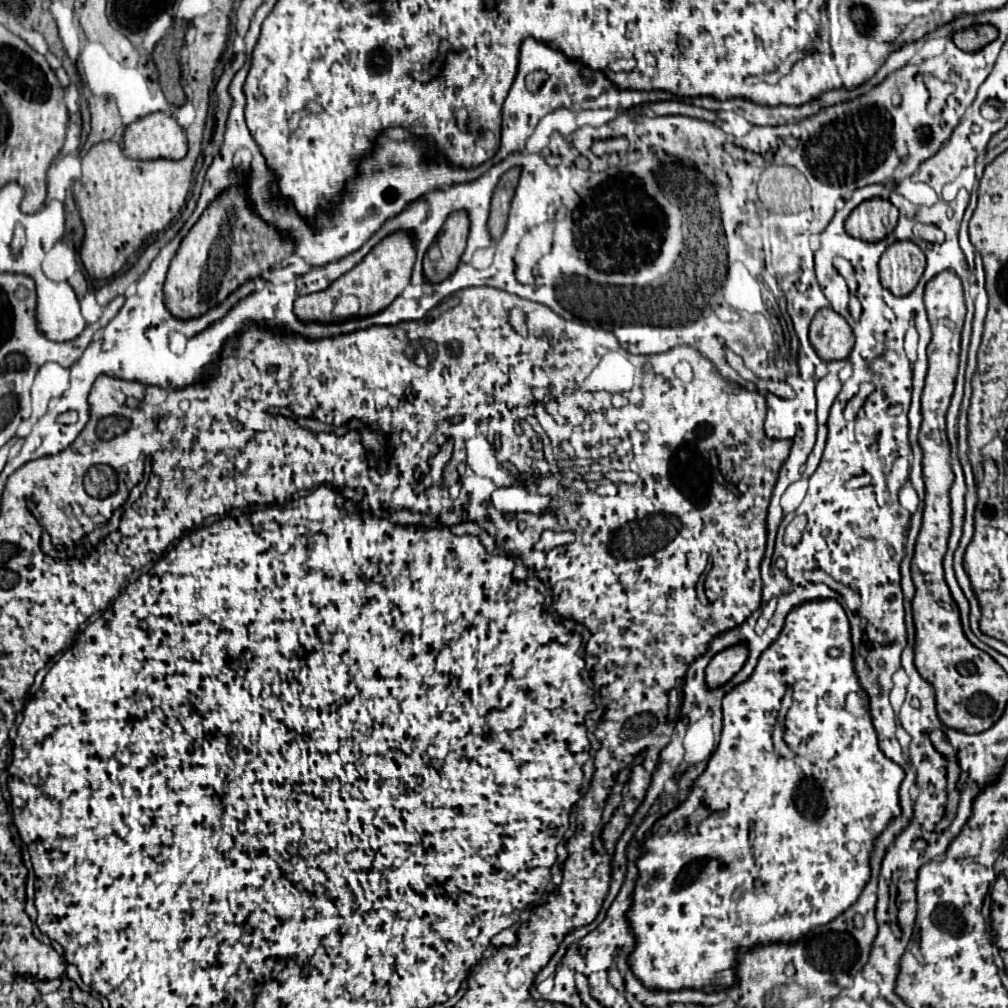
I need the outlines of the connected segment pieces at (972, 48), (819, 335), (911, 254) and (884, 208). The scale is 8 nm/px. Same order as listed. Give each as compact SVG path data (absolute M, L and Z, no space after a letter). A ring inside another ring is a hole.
M975 26L963 32L953 34L953 42L957 48L963 52L979 52L987 44L991 44L997 38L997 28L995 26Z
M821 308L815 314L809 326L809 340L817 356L825 362L845 360L855 344L851 326L831 308Z
M915 242L891 244L879 262L881 284L895 296L907 296L913 292L925 270L925 254Z
M869 200L859 204L845 222L845 232L865 242L883 240L897 226L897 208L887 200Z

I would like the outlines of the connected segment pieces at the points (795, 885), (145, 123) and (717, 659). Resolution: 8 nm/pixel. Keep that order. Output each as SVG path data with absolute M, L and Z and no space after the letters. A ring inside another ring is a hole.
M815 600L801 604L799 608L791 610L785 626L769 650L761 654L755 672L751 678L743 684L739 684L735 690L725 694L723 698L723 734L717 750L707 762L705 772L697 778L697 782L691 788L689 798L673 812L669 812L663 820L659 820L645 836L645 854L639 858L639 880L637 880L637 890L633 894L633 910L629 910L629 922L633 926L633 932L637 934L637 946L635 952L629 958L629 964L635 972L635 976L647 986L647 988L659 988L659 990L681 990L681 988L697 988L697 990L719 990L719 988L729 988L735 984L735 950L737 948L749 948L755 944L769 944L769 942L795 942L801 938L805 932L811 928L817 928L821 924L831 922L839 914L843 914L861 894L863 886L869 882L869 852L873 848L875 836L887 826L887 822L895 816L899 816L899 784L905 778L903 768L899 768L895 762L891 762L877 744L877 734L873 730L869 714L857 718L845 710L845 696L849 692L859 690L857 674L853 670L853 644L851 644L851 634L849 634L849 620L843 610L843 606L837 600ZM791 688L793 692L793 708L787 714L785 720L785 742L793 752L793 758L785 758L775 752L773 746L773 728L781 710L781 698L785 696L785 690ZM659 872L659 878L653 878L653 874ZM757 886L767 886L769 896L775 898L777 902L777 914L769 922L745 922L737 914L737 904L743 898L745 892L757 888Z
M155 112L127 126L123 150L125 156L135 160L183 160L187 156L187 138L173 116Z
M741 644L713 656L713 660L709 662L709 666L705 670L707 686L715 690L715 688L727 684L727 680L731 680L743 668L745 660L747 660L747 650Z

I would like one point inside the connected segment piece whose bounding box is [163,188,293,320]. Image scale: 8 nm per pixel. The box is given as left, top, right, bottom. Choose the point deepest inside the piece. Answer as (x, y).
(229, 246)

